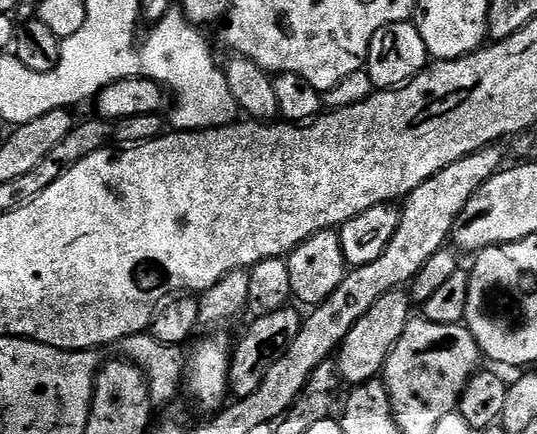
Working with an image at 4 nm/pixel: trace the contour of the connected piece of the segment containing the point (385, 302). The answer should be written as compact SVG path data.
M399 288L380 296L380 300L376 300L376 304L372 304L372 308L368 308L360 320L356 320L336 351L336 365L343 383L350 382L351 387L356 387L375 381L385 371L388 356L412 317L410 306L412 299L409 293Z

